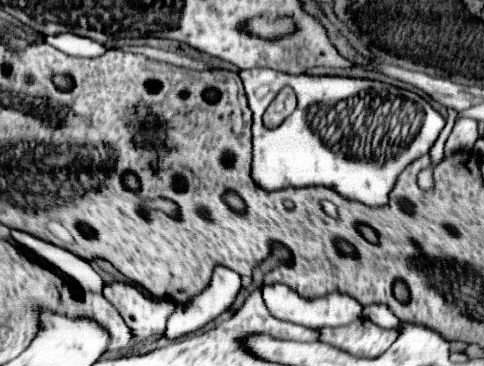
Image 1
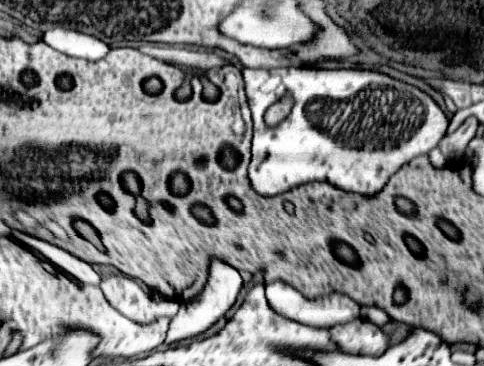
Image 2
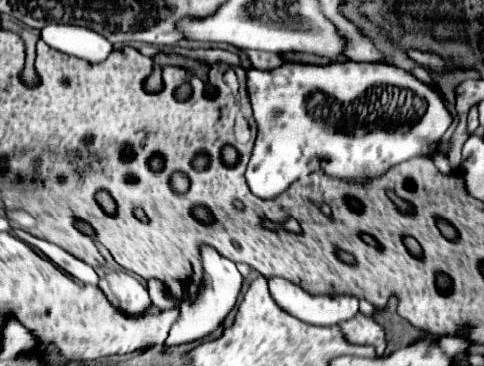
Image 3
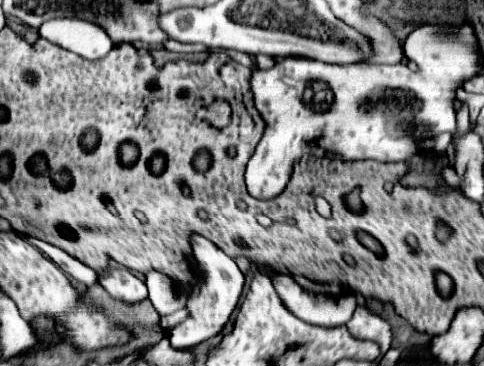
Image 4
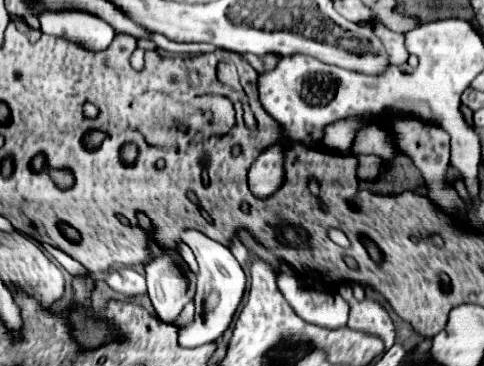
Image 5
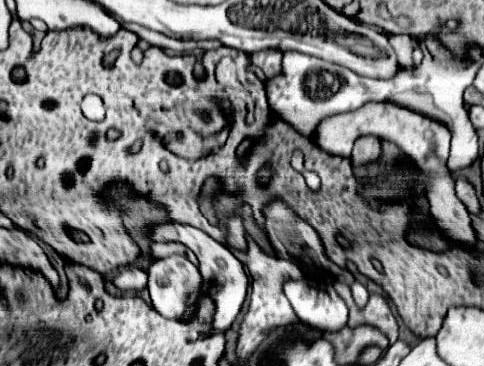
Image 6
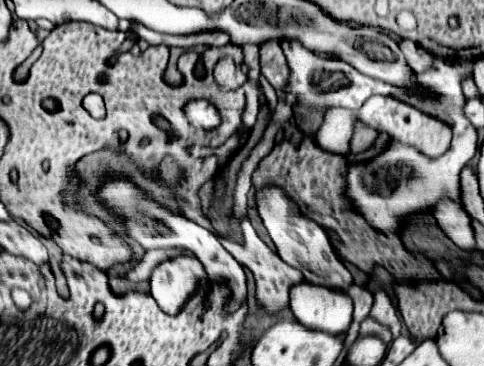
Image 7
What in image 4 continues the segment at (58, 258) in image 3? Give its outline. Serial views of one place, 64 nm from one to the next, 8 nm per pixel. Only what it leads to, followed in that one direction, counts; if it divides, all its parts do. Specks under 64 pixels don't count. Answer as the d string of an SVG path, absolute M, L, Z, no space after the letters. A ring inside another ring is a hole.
M28 238L40 252L44 252L44 256L48 256L52 262L56 262L60 268L64 268L64 271L72 276L77 281L80 281L87 287L92 286L98 278L96 278L96 272L92 268L88 268L86 264L82 264L80 260L72 258L70 254L66 254L64 250L48 244L48 242L42 242L38 238Z

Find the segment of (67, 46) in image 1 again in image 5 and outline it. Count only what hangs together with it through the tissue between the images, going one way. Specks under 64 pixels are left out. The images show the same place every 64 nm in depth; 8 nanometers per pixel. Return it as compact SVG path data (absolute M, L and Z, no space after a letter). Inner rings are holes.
M42 10L38 14L42 30L48 30L52 36L68 36L68 40L78 40L78 44L84 44L86 48L104 50L112 38L114 28L98 18L96 14L84 12L84 10Z

